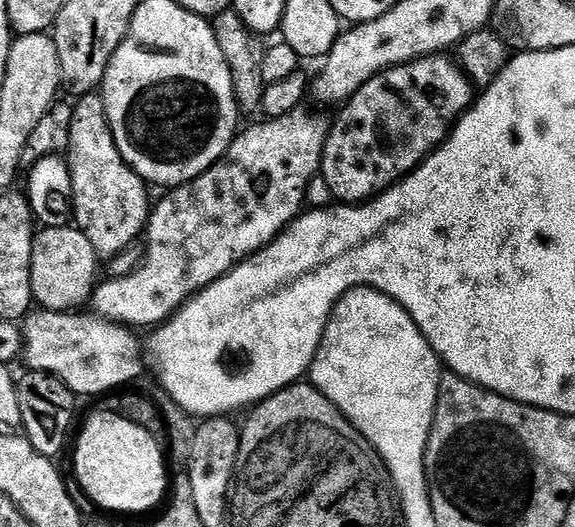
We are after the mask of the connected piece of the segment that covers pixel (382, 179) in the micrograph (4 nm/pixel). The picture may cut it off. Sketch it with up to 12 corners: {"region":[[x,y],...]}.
{"region":[[425,54],[364,82],[329,125],[321,176],[373,198],[449,136],[476,96]]}

